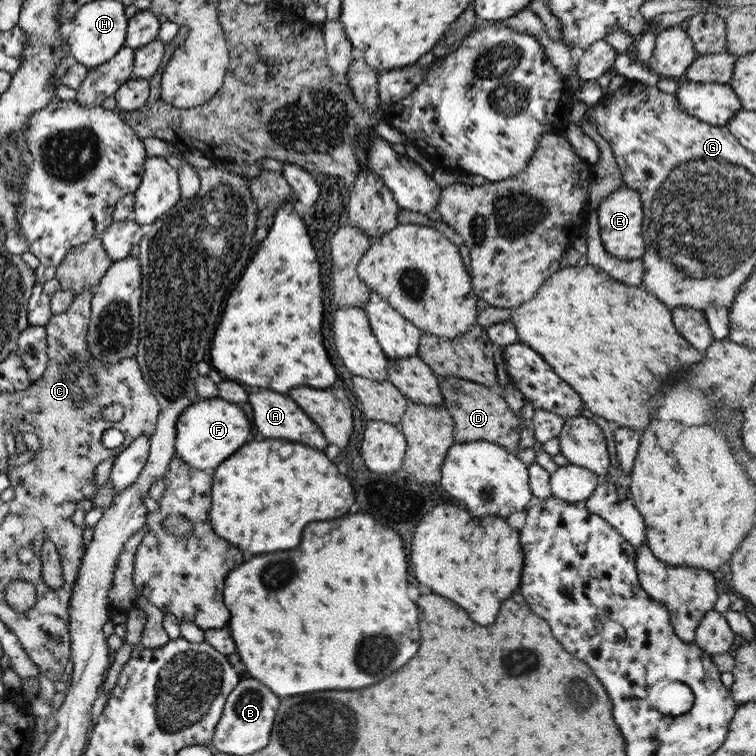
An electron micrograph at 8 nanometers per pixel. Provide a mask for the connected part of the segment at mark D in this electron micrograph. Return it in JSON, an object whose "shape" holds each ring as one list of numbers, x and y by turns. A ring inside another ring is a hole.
{"shape":[[437,377,439,394,442,396,441,405,453,421,452,437,455,443,484,440,499,445,509,452,517,450,521,421,506,405,497,389,484,387,461,377]]}

